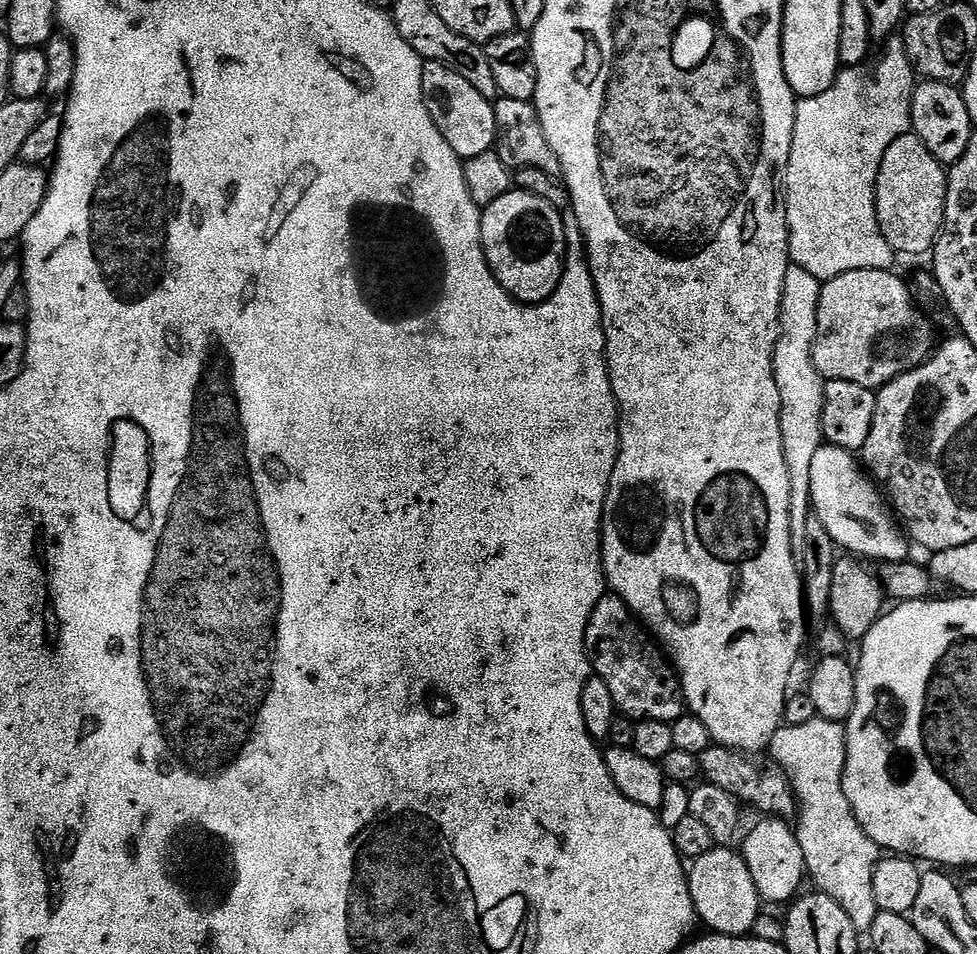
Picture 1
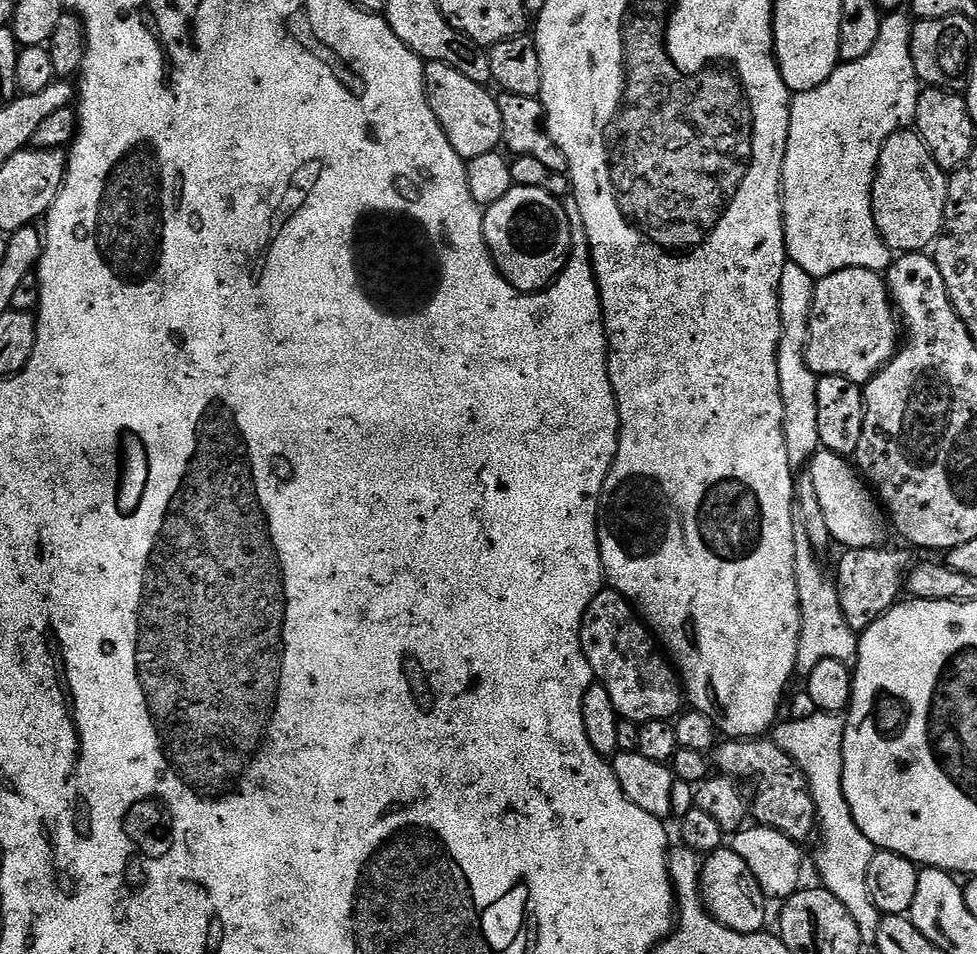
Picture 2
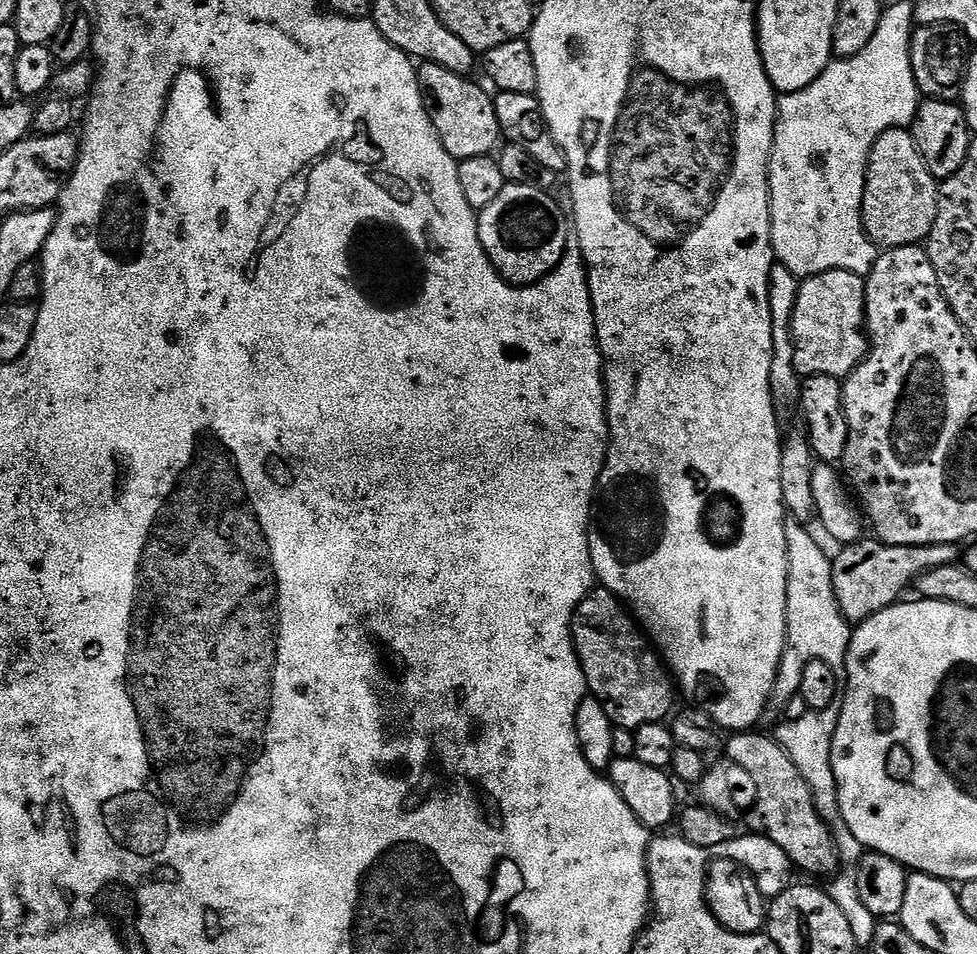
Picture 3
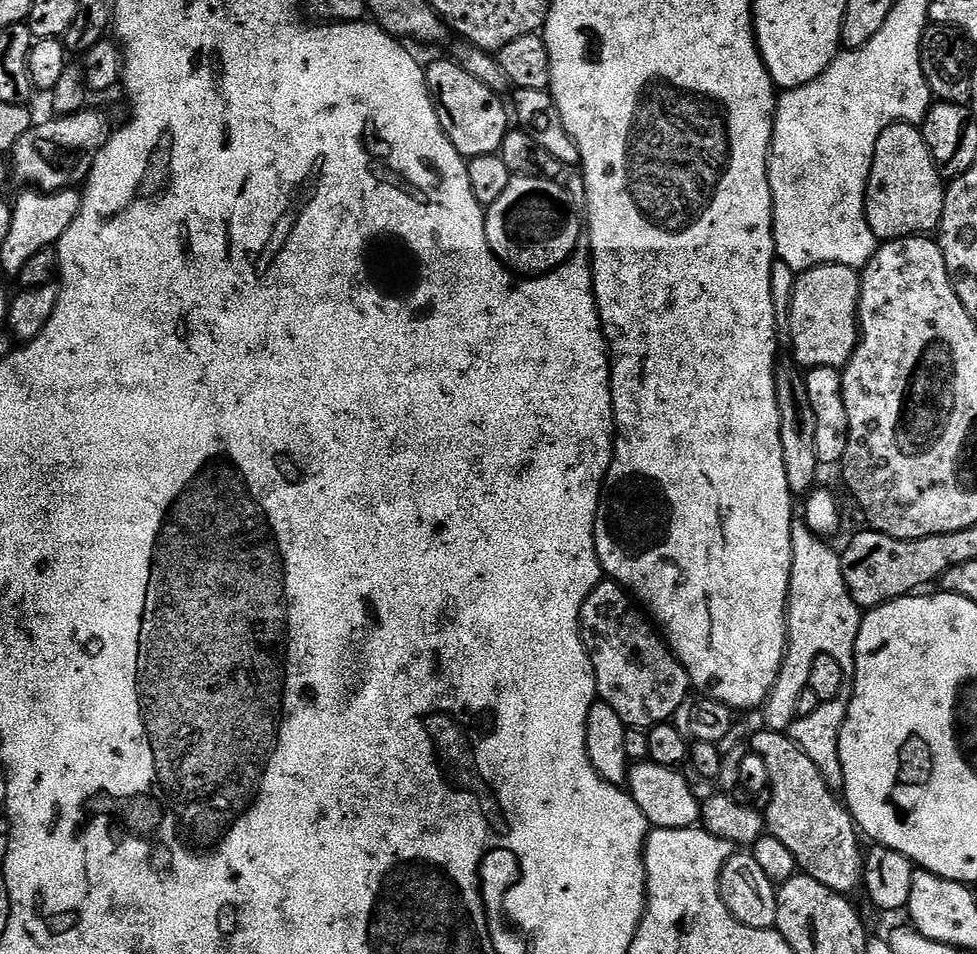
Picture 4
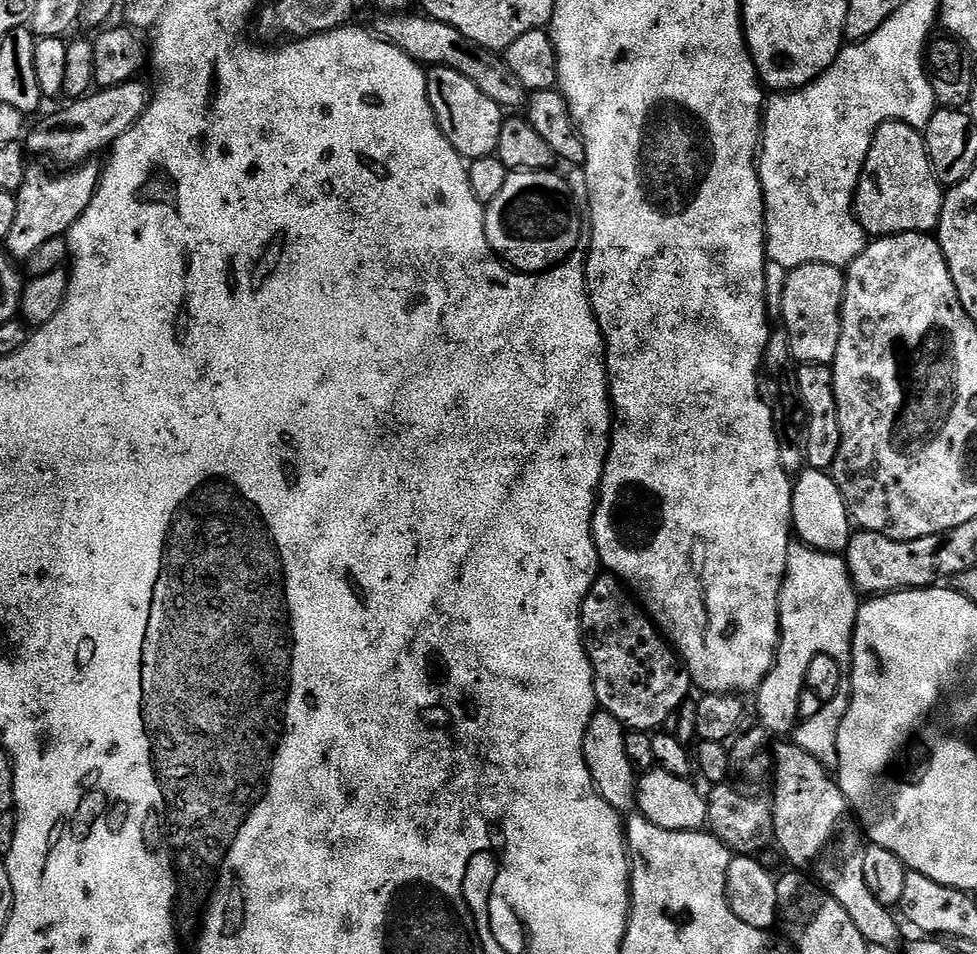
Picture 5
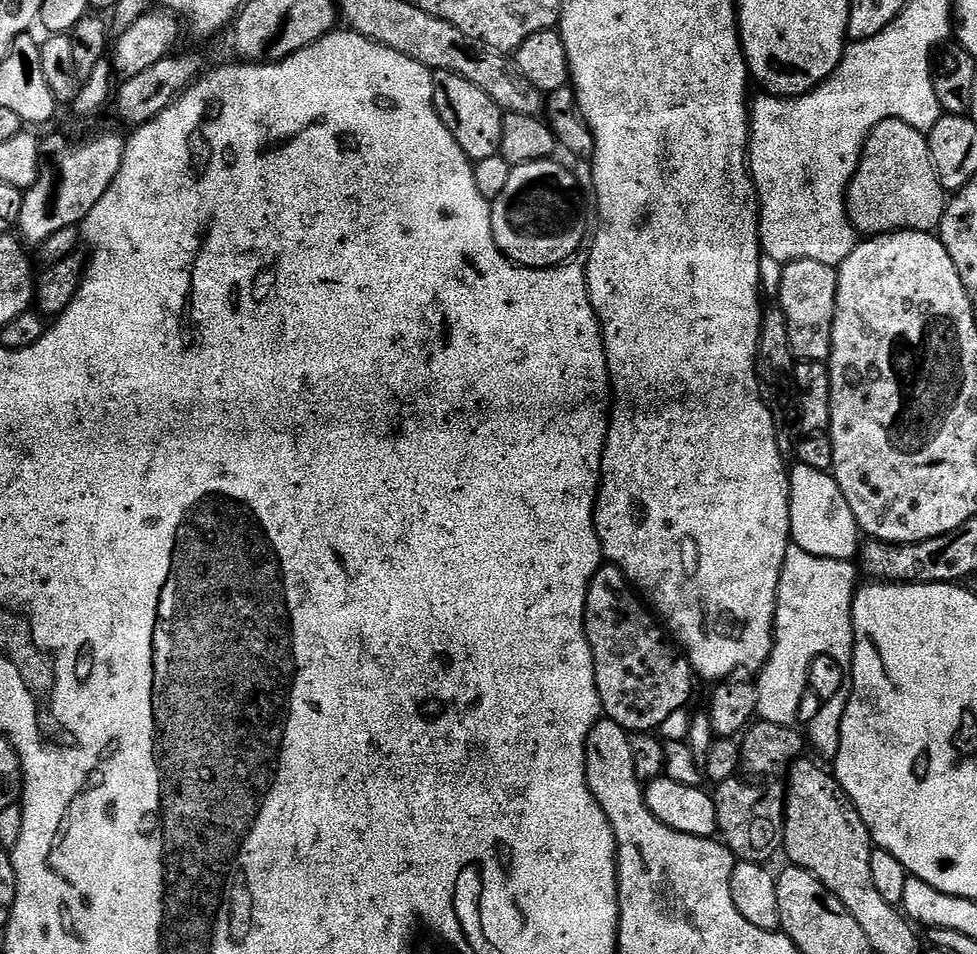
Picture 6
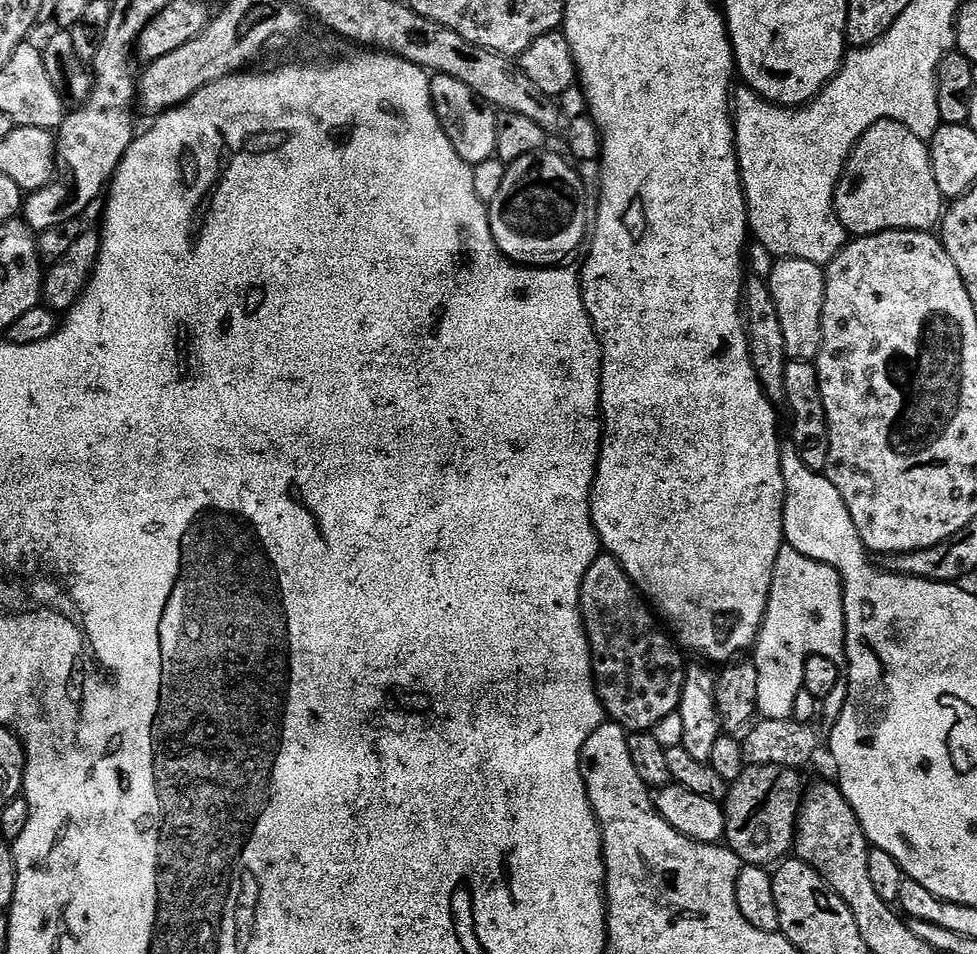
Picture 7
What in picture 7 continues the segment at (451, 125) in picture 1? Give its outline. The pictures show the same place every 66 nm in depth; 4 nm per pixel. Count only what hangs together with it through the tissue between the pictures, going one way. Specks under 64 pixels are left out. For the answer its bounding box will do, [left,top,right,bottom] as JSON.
[430,74,498,165]

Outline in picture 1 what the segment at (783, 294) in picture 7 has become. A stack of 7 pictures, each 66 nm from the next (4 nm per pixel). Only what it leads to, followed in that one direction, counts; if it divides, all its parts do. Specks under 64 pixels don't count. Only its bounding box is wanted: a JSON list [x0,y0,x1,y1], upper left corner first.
[812,270,933,390]

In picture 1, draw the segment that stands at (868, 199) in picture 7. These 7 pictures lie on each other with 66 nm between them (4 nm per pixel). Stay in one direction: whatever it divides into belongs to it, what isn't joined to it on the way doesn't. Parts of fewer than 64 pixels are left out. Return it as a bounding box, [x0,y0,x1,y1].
[876,134,948,256]

